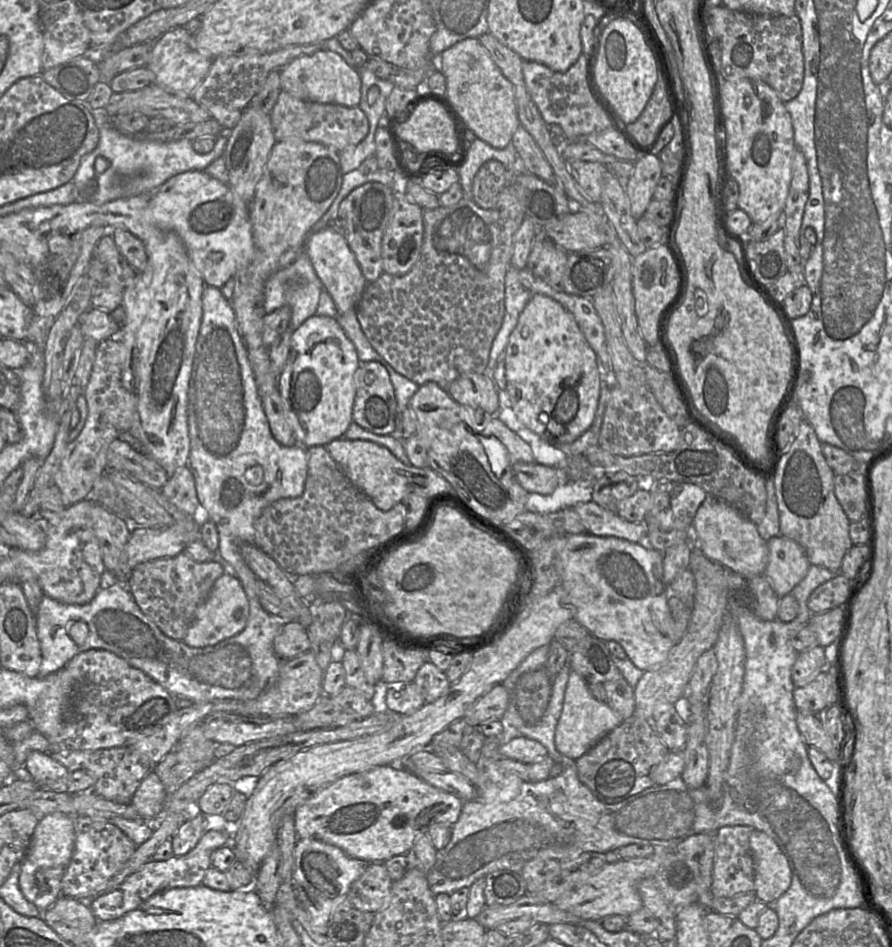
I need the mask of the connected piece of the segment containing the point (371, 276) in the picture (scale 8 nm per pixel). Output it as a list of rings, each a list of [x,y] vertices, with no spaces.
[[[378,182],[356,187],[340,203],[337,216],[329,226],[343,235],[368,283],[384,273],[381,243],[392,210],[393,192],[391,187]]]

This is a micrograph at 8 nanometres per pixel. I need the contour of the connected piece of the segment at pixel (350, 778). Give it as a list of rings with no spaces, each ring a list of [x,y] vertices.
[[[390,764],[353,773],[321,787],[295,809],[293,819],[299,839],[320,840],[340,848],[353,858],[368,863],[384,863],[394,856],[406,854],[418,836],[427,832],[431,825],[453,826],[463,803],[453,794],[426,783],[401,764]]]

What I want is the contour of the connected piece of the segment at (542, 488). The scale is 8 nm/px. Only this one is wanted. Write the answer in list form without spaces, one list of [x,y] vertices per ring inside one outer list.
[[[517,462],[512,464],[514,476],[528,493],[551,494],[559,485],[559,470],[554,467]]]

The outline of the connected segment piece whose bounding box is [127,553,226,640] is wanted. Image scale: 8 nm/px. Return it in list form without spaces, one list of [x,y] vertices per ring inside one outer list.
[[[186,553],[137,565],[127,583],[135,602],[169,638],[183,640],[199,606],[207,599],[215,581],[225,574],[216,560],[197,562]]]

